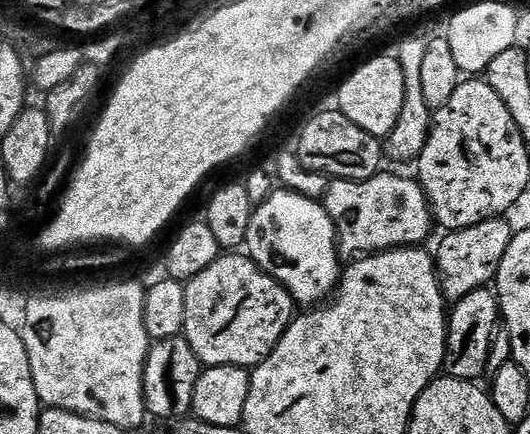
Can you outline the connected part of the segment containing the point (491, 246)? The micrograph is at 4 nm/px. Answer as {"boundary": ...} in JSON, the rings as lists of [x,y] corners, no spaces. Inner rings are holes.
{"boundary":[[[492,217],[490,221],[444,234],[445,238],[442,239],[437,253],[435,249],[435,264],[441,293],[446,302],[456,303],[471,295],[471,291],[492,286],[496,282],[499,263],[503,263],[503,255],[507,255],[507,247],[514,232],[514,226],[509,226],[505,219]]]}

